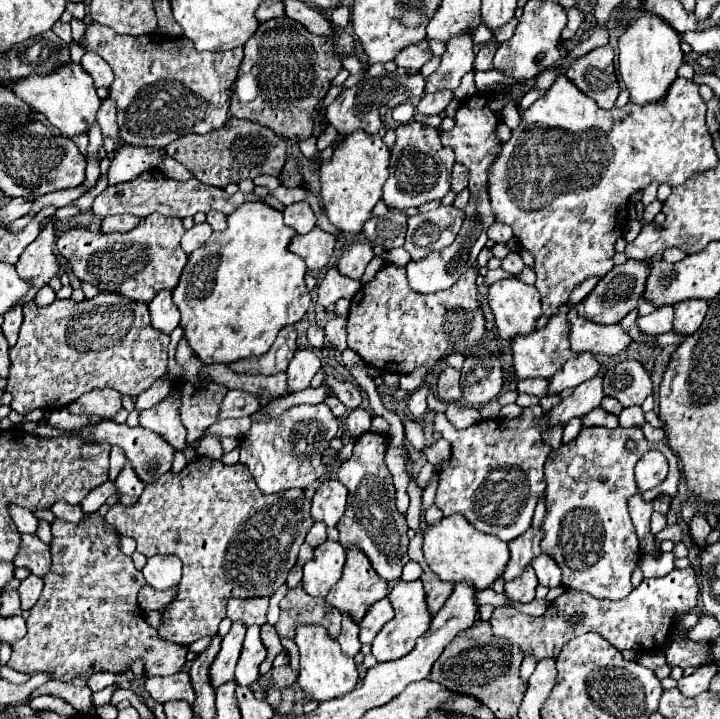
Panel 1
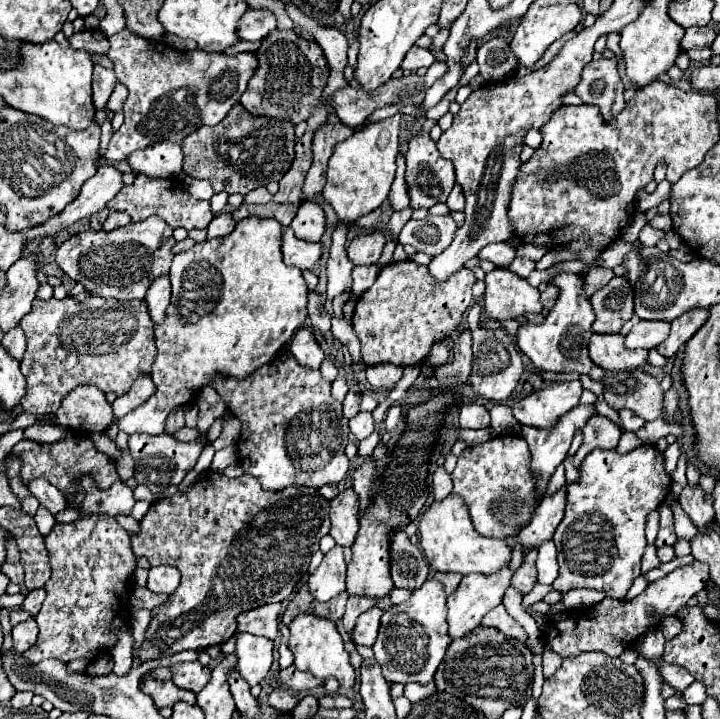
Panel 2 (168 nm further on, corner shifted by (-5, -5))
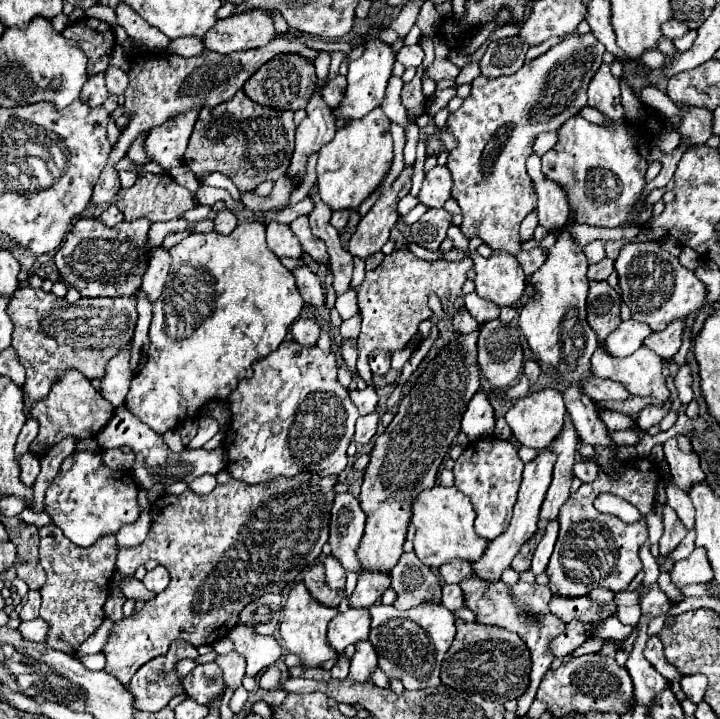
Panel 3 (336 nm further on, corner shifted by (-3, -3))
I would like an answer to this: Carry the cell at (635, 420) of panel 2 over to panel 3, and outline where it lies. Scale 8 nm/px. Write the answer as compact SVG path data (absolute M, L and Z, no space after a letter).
M656 404L646 406L646 408L640 410L640 414L638 414L638 426L640 426L642 430L648 430L652 424L658 424L666 414L668 414L668 408L660 408L660 406L656 406Z

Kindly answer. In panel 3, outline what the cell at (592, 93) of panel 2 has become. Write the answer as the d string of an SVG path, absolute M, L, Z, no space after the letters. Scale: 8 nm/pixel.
M602 64L588 86L588 106L600 110L604 116L616 120L622 118L624 108L620 104L620 82L610 74L608 64Z

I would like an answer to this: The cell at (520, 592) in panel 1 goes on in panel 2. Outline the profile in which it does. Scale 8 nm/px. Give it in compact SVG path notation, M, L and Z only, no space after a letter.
M536 548L528 550L522 566L512 576L512 586L522 594L528 594L536 584Z

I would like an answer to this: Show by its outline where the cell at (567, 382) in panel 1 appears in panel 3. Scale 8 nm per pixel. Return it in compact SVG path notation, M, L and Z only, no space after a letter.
M542 388L536 390L524 398L518 398L512 408L506 412L506 422L512 428L514 436L518 438L520 444L540 450L552 444L552 440L556 440L556 436L562 432L564 428L564 418L566 418L566 404L564 404L564 396L560 390L556 388Z

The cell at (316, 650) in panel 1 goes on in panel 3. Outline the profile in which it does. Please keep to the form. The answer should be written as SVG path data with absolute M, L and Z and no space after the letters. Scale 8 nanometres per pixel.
M302 582L292 588L288 602L284 606L284 620L280 624L280 634L286 644L286 650L296 654L302 660L304 668L320 668L326 660L332 660L338 656L338 652L328 644L328 638L326 638L326 628L336 614L338 614L338 610L316 602L308 594L308 590L304 588Z

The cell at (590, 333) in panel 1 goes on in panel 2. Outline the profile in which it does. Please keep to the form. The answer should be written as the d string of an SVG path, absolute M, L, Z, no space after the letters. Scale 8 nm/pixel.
M594 334L588 348L590 358L606 372L634 370L648 362L648 350L628 350L622 334Z

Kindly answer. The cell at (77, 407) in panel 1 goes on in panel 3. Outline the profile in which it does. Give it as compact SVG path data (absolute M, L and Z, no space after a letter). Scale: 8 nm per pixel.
M68 370L68 372L64 372L64 376L60 376L60 380L56 380L48 398L44 398L40 404L36 404L36 408L32 408L30 414L40 424L40 434L32 442L32 452L40 452L42 448L54 446L56 442L60 442L66 436L72 436L76 440L86 440L86 438L98 434L108 424L108 420L114 416L114 406L106 398L100 396L100 392L90 384L88 378L84 378L76 370Z

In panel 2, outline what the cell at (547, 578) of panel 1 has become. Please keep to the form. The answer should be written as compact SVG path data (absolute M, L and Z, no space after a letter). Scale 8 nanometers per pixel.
M546 540L538 548L538 582L540 584L552 584L558 576L558 562L556 562L556 546L552 540Z

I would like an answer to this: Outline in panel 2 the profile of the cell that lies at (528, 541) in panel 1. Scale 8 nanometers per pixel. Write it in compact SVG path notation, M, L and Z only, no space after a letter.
M566 486L540 500L530 524L520 532L520 542L524 544L524 552L528 552L534 546L540 546L544 540L554 536L556 526L564 518L564 506L566 506Z

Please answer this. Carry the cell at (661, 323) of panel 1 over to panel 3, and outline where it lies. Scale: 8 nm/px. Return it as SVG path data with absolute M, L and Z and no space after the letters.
M628 320L628 322L622 322L606 340L604 340L604 346L608 346L608 352L612 356L618 356L618 358L624 358L624 356L630 356L634 354L644 338L648 338L652 334L652 328L644 322L636 322L636 320Z

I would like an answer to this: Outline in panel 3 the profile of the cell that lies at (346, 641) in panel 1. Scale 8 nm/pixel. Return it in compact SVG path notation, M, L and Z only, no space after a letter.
M362 572L358 576L358 584L354 594L350 594L348 602L350 608L366 608L372 606L372 602L376 602L384 590L390 586L390 576L380 576L378 572Z

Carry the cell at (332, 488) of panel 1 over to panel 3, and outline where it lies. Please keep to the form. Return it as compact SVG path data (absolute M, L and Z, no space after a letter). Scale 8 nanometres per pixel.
M350 492L336 494L332 506L332 518L330 518L328 544L332 546L332 554L342 562L344 570L360 572L356 560L356 548L364 532L364 520L366 516L354 494Z

